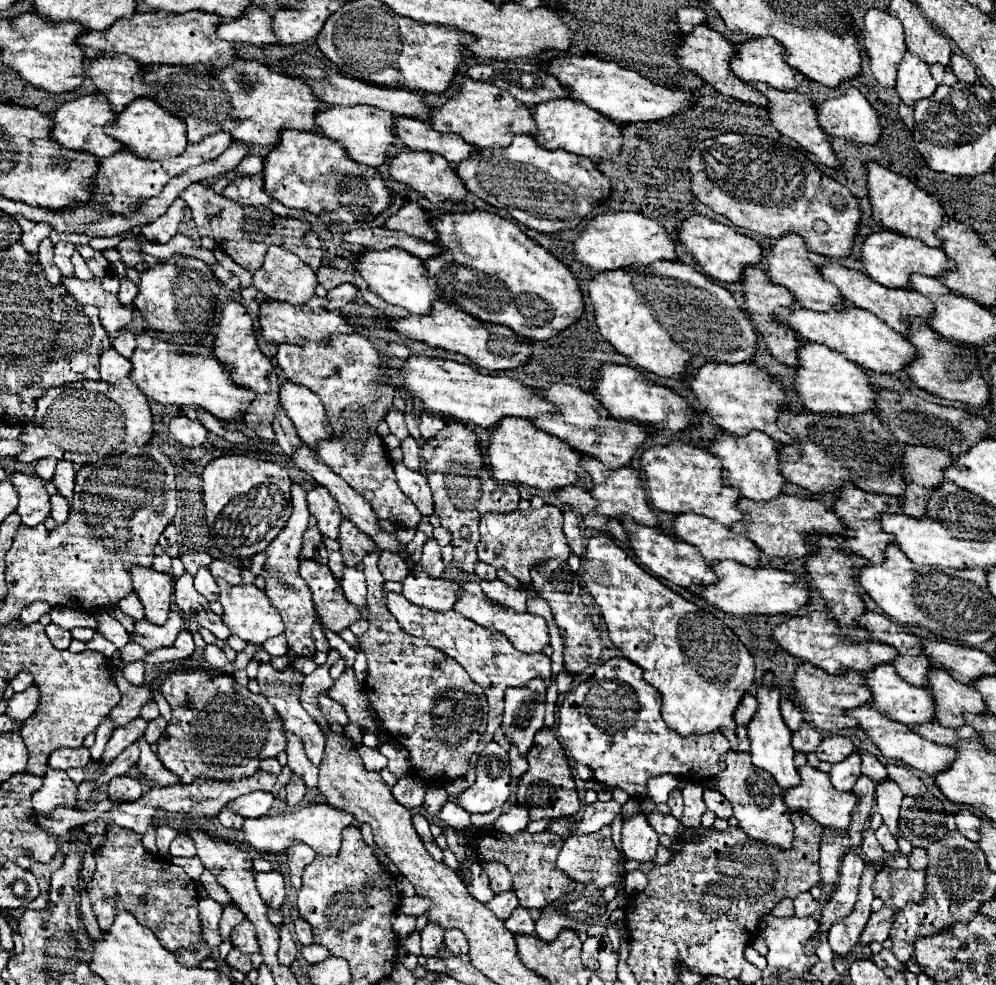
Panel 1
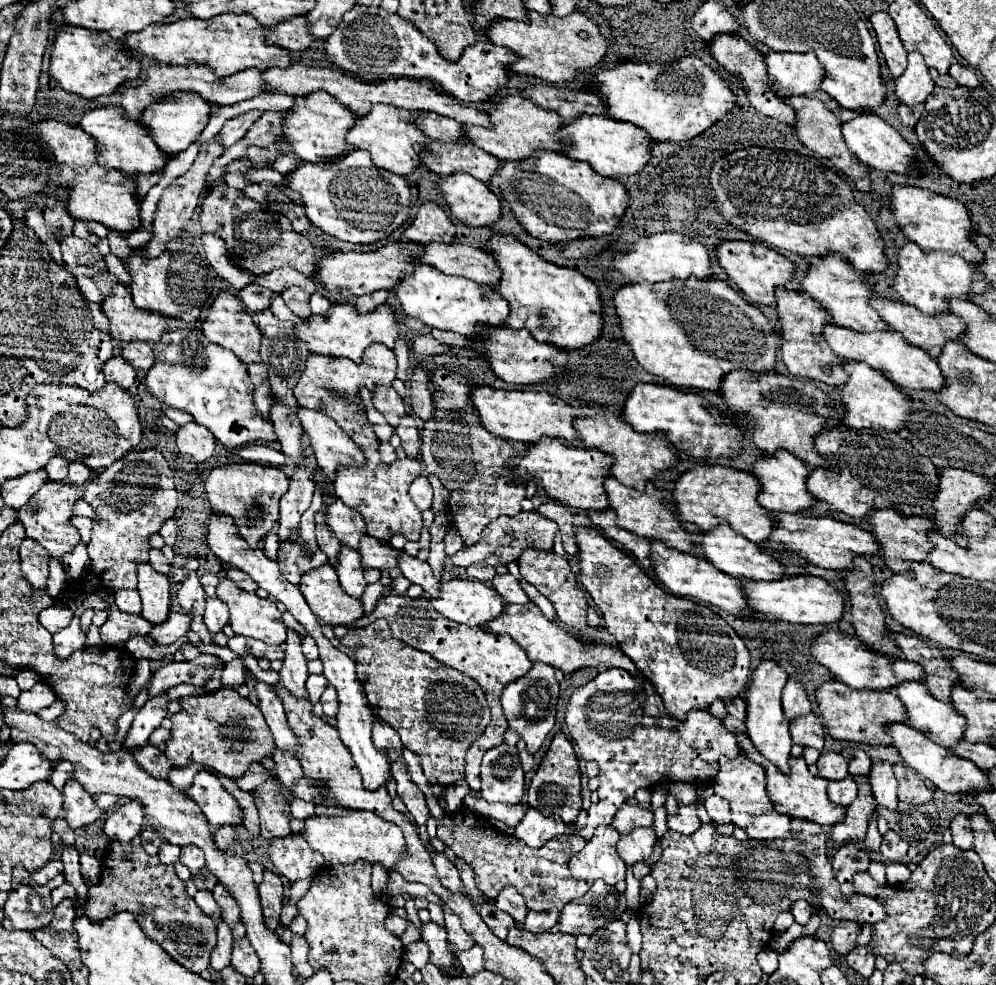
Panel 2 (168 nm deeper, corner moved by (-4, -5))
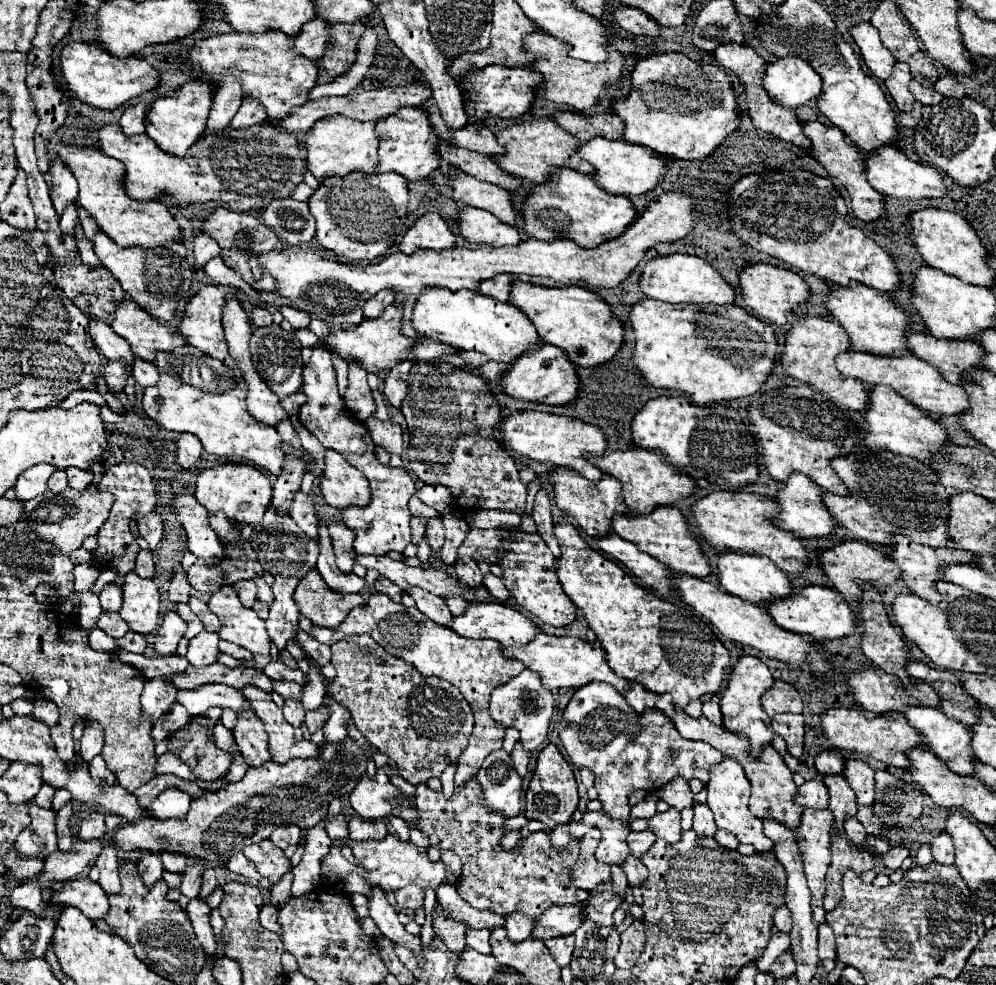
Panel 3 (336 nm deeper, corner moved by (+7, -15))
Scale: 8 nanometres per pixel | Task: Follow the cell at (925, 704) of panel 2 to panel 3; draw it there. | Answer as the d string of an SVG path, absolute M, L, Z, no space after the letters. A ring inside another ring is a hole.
M908 705L904 709L904 715L908 719L908 723L922 735L922 739L926 741L926 747L948 765L950 771L958 773L958 775L974 775L972 763L972 751L970 751L970 739L972 739L972 729L968 725L962 725L954 719L948 719L946 715L940 713L938 707L922 707L922 705Z

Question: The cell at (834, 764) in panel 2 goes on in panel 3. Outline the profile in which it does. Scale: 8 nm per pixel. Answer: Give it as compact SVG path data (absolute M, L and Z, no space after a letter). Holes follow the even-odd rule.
M816 775L812 779L808 779L796 793L796 803L804 805L804 807L812 807L812 809L824 809L828 807L828 789L824 787L824 779L822 775Z

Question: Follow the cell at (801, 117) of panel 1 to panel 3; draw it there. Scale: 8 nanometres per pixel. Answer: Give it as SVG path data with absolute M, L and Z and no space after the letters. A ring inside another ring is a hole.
M806 121L802 123L804 125L804 135L812 141L810 145L810 155L832 175L836 177L844 187L846 191L850 193L850 201L852 201L852 211L858 219L862 221L874 221L878 217L884 215L884 201L882 201L882 195L872 189L866 181L866 173L864 173L864 161L862 161L862 155L858 151L858 147L848 141L844 137L844 133L838 129L838 127L832 127L832 125L824 125L820 121Z

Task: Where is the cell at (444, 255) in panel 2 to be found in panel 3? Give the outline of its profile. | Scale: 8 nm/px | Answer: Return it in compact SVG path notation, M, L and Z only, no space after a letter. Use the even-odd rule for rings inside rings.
M496 275L492 279L486 279L484 283L478 283L476 291L488 297L494 297L498 301L508 301L510 295L510 283L512 283L512 275Z

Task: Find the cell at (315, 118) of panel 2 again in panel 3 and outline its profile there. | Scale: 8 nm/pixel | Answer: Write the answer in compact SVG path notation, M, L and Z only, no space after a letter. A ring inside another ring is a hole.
M332 115L318 119L304 137L304 149L306 149L306 165L308 171L316 179L332 177L332 175L346 175L350 171L362 171L372 175L374 165L378 161L376 149L378 149L378 137L374 133L374 123L362 123L344 115Z

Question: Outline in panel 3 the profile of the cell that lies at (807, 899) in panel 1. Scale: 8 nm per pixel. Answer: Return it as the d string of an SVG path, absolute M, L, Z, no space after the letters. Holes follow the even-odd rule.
M778 907L774 913L774 925L778 927L778 931L782 933L790 933L792 931L792 913L788 911L788 907Z

